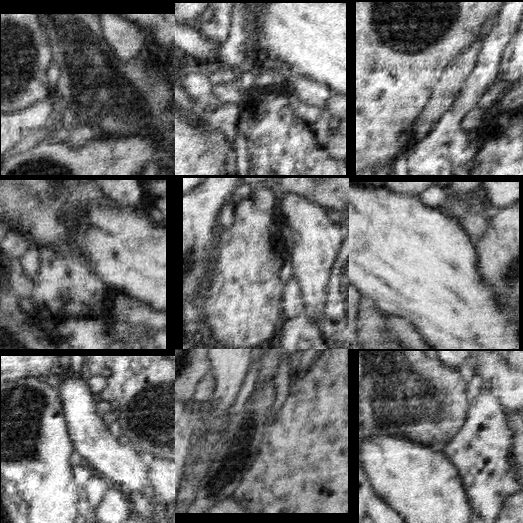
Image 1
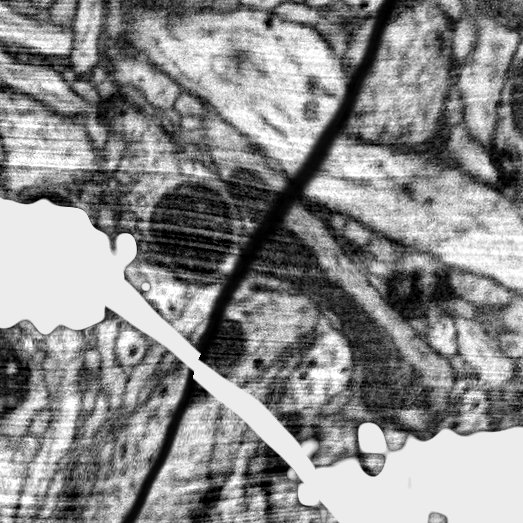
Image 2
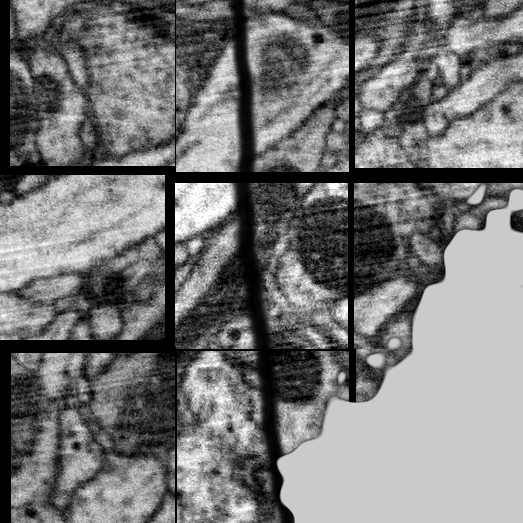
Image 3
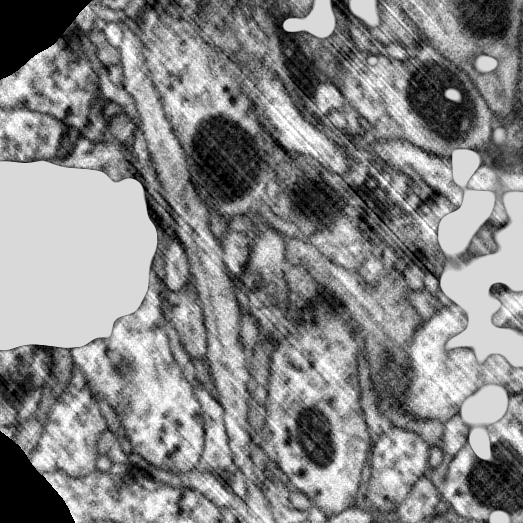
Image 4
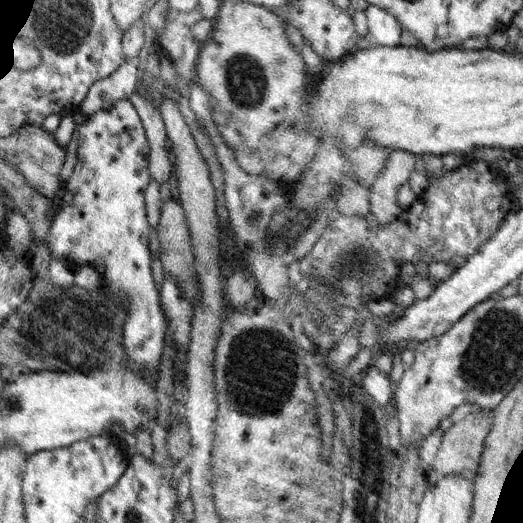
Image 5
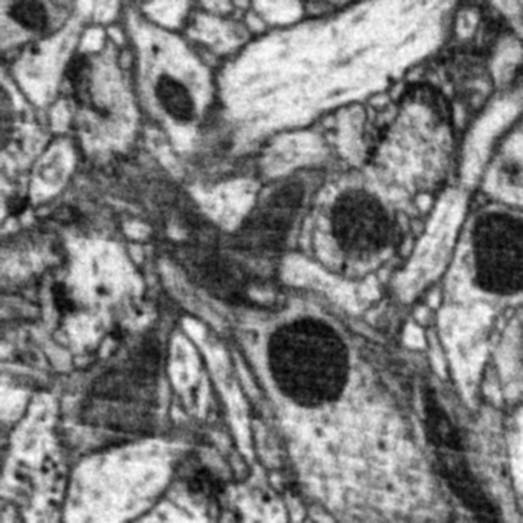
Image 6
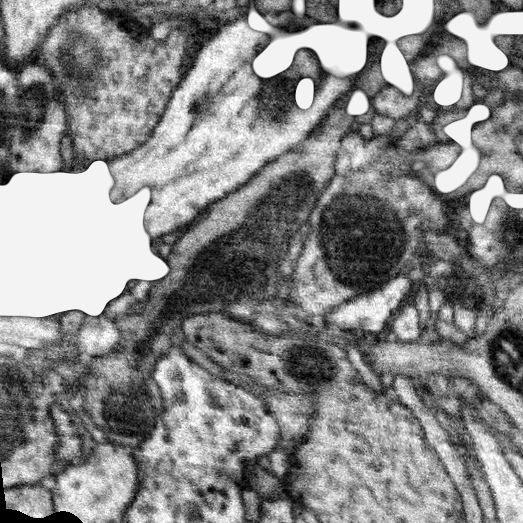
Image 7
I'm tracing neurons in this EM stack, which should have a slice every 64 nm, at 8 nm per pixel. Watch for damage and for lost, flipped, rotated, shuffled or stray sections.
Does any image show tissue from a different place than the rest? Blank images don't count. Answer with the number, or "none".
none

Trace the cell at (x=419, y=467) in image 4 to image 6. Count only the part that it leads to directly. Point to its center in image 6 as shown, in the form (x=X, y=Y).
(x=224, y=36)

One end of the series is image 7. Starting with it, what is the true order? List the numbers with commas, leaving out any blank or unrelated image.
7, 3, 2, 1, 6, 5, 4

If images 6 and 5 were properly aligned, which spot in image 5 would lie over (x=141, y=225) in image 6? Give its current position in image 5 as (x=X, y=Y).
(x=167, y=176)

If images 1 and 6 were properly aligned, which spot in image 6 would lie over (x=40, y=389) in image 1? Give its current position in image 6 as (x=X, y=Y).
(x=481, y=215)

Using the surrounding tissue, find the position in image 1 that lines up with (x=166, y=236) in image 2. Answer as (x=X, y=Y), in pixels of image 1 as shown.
(x=137, y=423)

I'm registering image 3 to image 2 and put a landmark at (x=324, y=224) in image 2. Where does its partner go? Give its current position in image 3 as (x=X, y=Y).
(x=205, y=242)

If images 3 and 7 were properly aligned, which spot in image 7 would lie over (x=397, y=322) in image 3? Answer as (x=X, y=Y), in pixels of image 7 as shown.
(x=400, y=316)

